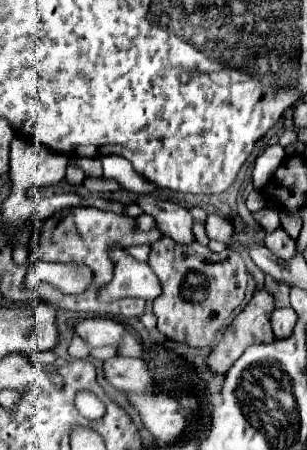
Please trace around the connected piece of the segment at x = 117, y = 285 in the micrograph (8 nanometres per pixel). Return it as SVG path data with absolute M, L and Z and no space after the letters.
M113 249L115 261L115 277L113 281L101 289L99 299L117 301L119 297L139 297L145 301L155 301L161 295L161 283L157 275L153 275L149 263L135 261L125 249Z

